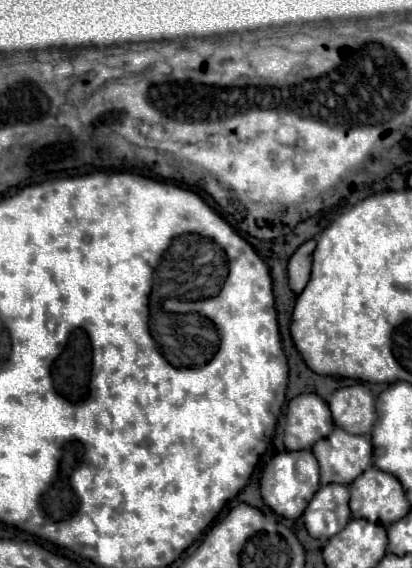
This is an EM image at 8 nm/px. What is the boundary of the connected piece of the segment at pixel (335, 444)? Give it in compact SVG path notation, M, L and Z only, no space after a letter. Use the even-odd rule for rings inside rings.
M334 428L326 440L318 440L312 452L320 464L320 484L350 484L372 466L372 442L342 428Z

